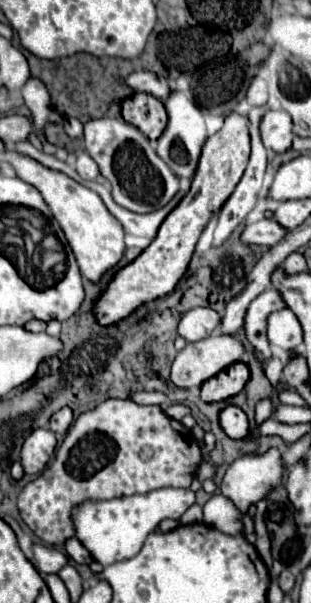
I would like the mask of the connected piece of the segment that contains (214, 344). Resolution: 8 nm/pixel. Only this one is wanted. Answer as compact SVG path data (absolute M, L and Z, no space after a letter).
M213 334L199 342L191 342L173 360L169 380L177 388L201 386L207 378L241 360L243 352L245 348L237 338L223 334Z

